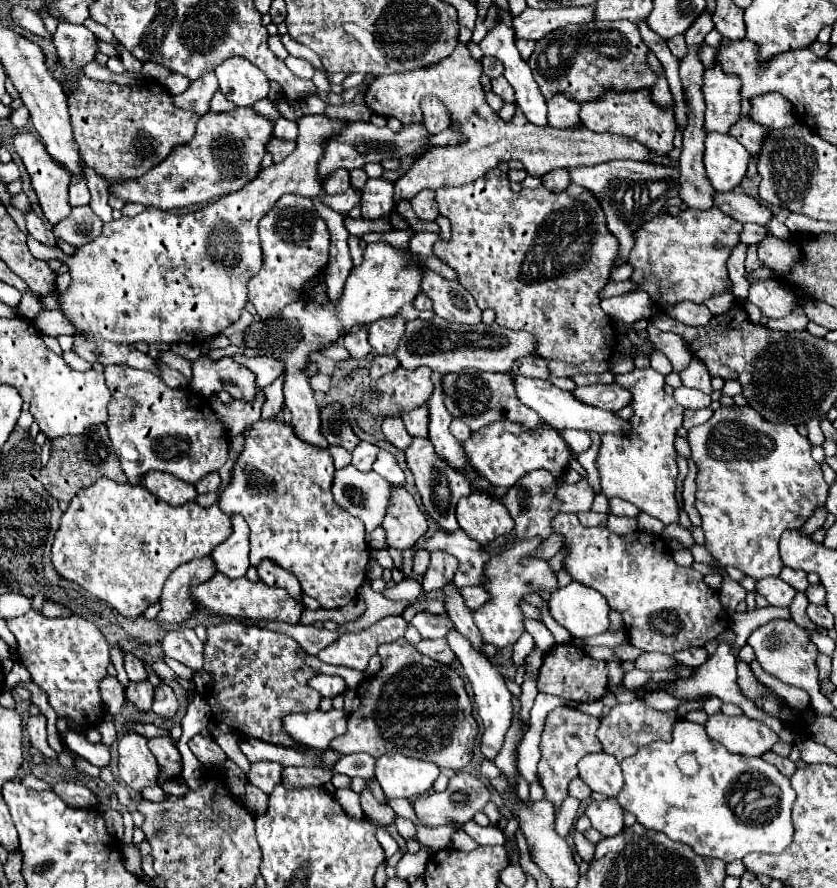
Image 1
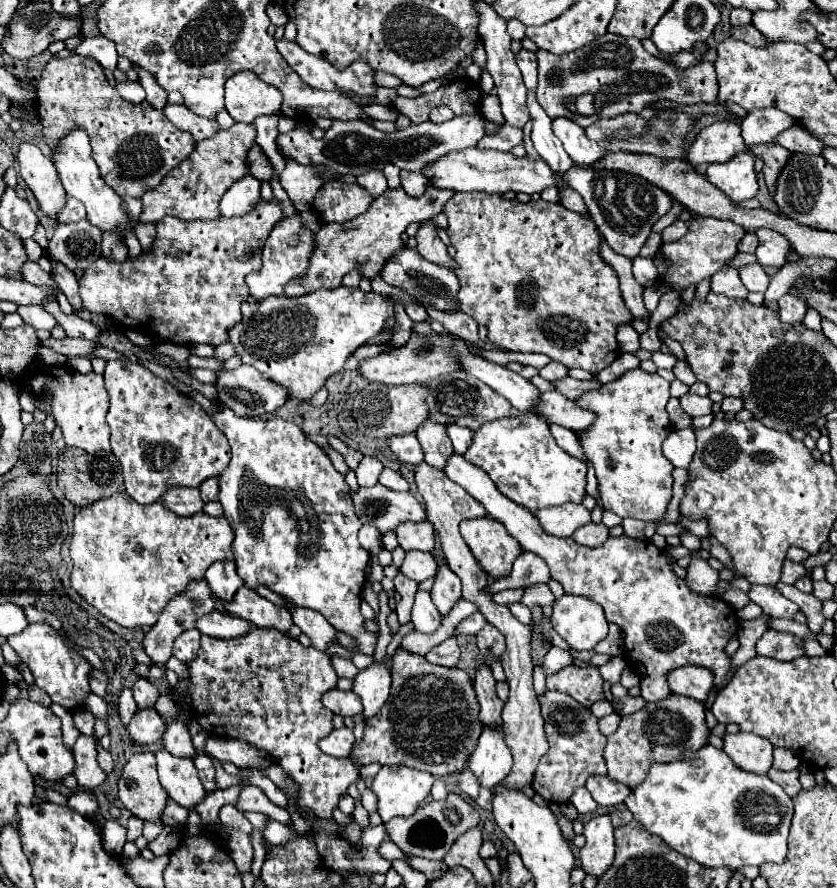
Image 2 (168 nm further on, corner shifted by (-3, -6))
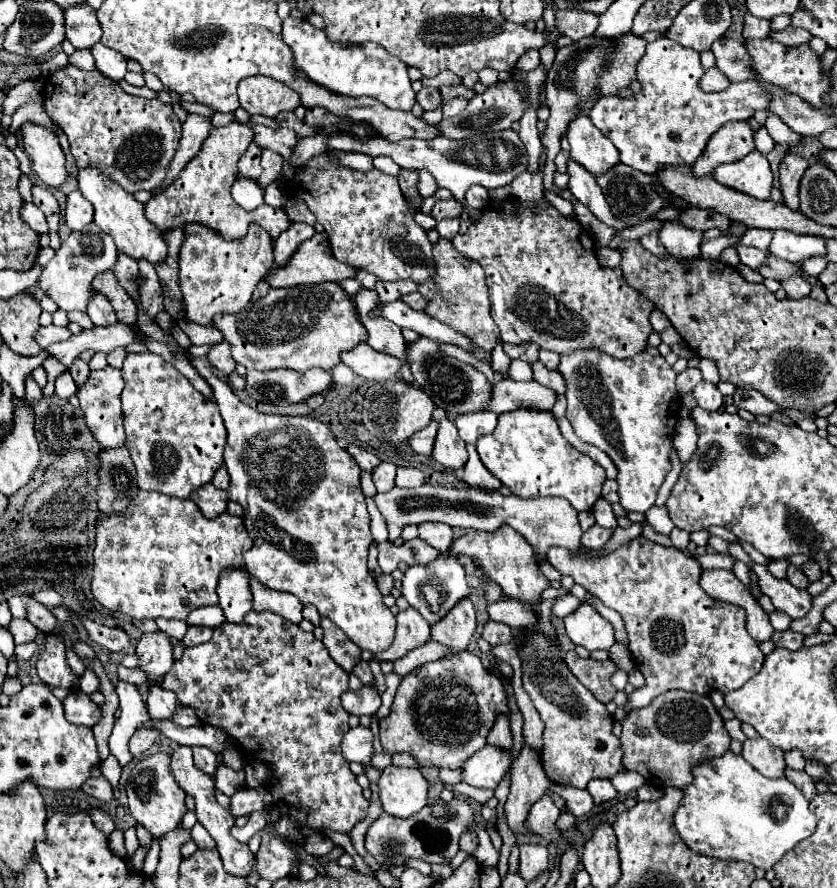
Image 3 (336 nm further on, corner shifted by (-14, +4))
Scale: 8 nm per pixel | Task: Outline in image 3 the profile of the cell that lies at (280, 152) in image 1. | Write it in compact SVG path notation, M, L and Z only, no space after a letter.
M255 143L249 145L247 153L239 161L239 173L241 175L255 179L255 177L259 177L263 173L263 167L261 167L261 151L263 149L259 149L259 145L255 145Z

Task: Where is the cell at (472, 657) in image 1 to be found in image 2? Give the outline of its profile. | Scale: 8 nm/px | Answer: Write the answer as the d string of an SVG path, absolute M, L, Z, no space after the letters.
M484 727L468 769L478 777L480 787L492 789L512 769L512 755L504 743L502 727Z

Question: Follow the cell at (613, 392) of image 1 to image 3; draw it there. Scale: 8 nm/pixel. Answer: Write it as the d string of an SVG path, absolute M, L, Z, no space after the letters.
M501 379L495 383L493 397L489 403L489 411L505 413L515 409L537 409L551 411L555 405L557 393L539 385L537 381L519 383L513 379Z

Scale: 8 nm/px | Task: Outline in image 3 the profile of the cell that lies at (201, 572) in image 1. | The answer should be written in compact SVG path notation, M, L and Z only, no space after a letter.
M163 631L145 633L137 643L137 655L141 655L139 667L147 671L149 685L155 685L173 667L173 645L171 637Z

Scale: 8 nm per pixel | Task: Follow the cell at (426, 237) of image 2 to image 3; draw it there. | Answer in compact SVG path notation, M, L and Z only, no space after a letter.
M439 237L439 241L433 245L433 257L435 257L435 265L437 265L437 275L433 279L425 281L423 285L419 285L419 293L429 299L429 305L425 311L431 317L451 325L453 329L461 331L467 337L471 337L473 343L477 345L475 357L485 361L487 357L491 357L491 349L495 347L495 343L499 339L499 329L489 313L485 273L475 261L471 261L469 257L463 257L463 253L453 249L451 241L443 239L443 237Z

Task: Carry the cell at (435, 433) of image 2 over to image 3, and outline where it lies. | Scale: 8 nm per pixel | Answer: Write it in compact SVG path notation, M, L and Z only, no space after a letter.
M445 417L439 421L439 433L433 447L433 459L447 469L461 469L467 461L467 449L459 437L455 423Z

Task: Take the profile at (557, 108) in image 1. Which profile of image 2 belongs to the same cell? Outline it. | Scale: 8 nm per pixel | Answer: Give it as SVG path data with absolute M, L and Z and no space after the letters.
M570 119L552 121L552 129L554 129L554 135L562 141L564 151L572 157L572 161L578 167L592 167L606 155L600 143L590 141L584 129L578 123L572 123Z

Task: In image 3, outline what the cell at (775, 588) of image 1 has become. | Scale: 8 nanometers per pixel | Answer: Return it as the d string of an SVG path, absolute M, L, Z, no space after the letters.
M753 565L753 571L759 579L761 593L769 595L775 609L787 613L791 619L801 619L811 609L811 595L807 589L795 589L787 579L777 579L763 565Z

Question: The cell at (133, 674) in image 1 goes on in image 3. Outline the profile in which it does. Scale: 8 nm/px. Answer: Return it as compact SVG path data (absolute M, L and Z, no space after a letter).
M153 685L149 689L147 707L149 707L151 719L171 719L177 707L177 697L175 693L169 693L167 689L163 689L161 685Z

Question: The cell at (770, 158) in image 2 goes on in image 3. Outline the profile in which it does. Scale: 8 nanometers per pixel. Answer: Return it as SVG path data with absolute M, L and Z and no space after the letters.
M787 153L781 161L779 181L781 181L781 193L785 199L785 205L789 209L799 209L799 179L803 177L807 167L809 163L797 153Z

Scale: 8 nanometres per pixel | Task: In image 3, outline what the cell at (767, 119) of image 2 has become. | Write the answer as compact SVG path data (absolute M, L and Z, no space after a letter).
M763 125L759 131L755 131L755 149L757 149L759 153L767 155L773 147L775 147L775 143L773 143L773 139L769 139L769 133L767 133L767 129L765 129L765 125Z

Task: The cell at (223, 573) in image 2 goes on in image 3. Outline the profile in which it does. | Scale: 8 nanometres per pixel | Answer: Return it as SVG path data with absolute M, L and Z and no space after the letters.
M227 567L219 575L219 607L225 613L229 623L239 623L243 617L253 611L253 597L249 589L249 573L245 569Z

